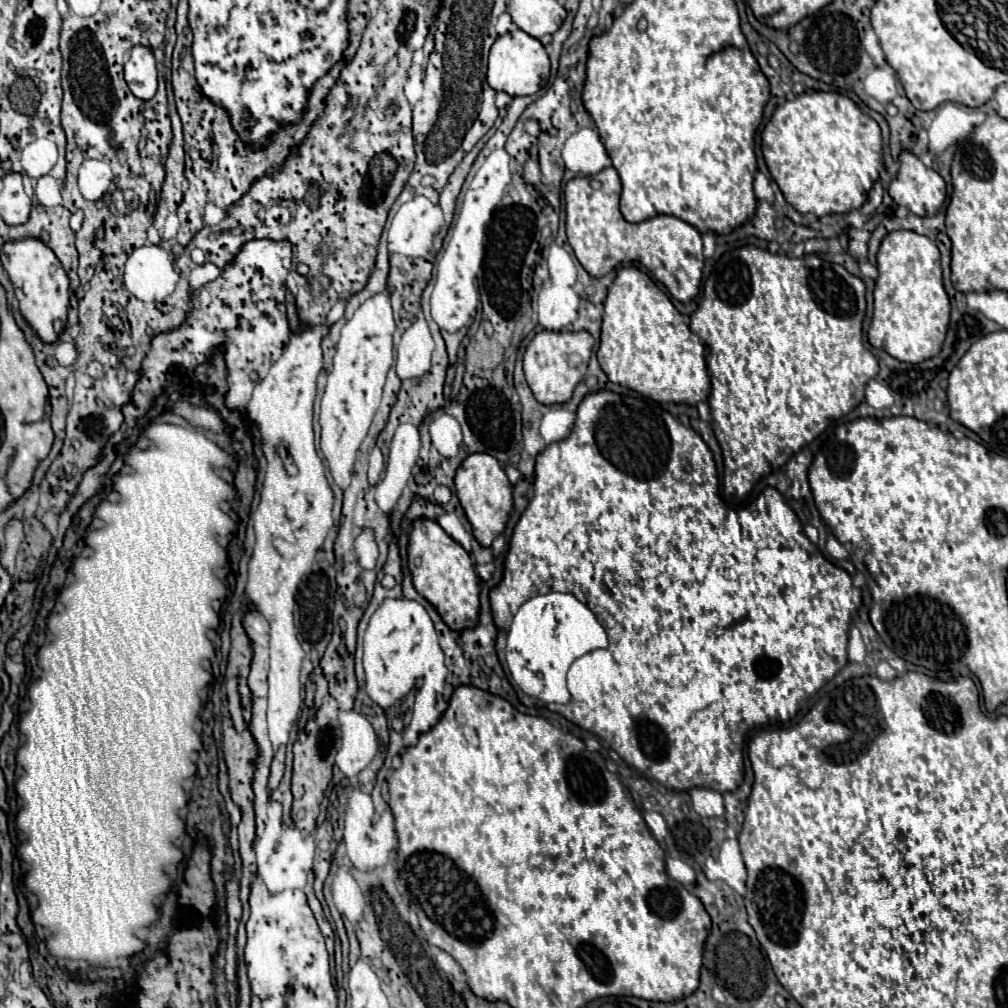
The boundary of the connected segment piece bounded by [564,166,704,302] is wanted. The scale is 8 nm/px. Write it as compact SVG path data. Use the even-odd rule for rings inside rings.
M610 166L596 176L578 176L568 180L564 188L566 200L566 234L578 262L590 276L606 276L618 264L640 262L670 294L680 302L690 302L698 294L704 254L702 234L676 216L654 216L638 224L624 220L618 208L620 178Z

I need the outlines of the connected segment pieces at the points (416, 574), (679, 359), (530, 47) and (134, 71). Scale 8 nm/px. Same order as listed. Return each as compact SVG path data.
M418 518L412 522L408 536L408 568L412 574L414 588L424 596L442 616L452 630L476 626L478 622L478 596L480 584L470 554L450 538L436 520Z
M636 266L620 268L612 286L608 288L608 296L604 300L598 362L612 382L632 388L656 402L698 404L706 400L710 392L710 376L706 370L702 340L684 324L682 314L674 308L670 298L654 284L654 280Z
M518 28L496 38L490 50L488 74L486 74L490 88L502 90L510 96L528 96L528 94L536 94L548 82L548 76L550 76L550 60L540 40L528 36Z
M140 45L132 48L124 64L124 76L136 98L146 102L156 96L156 62L151 48Z

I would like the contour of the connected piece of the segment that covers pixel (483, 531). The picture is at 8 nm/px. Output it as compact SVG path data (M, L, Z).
M474 452L464 458L464 462L458 466L456 476L456 494L458 500L468 516L468 522L472 524L472 534L482 546L490 546L492 540L502 534L508 514L512 512L512 484L500 466L500 462L486 454L486 452Z

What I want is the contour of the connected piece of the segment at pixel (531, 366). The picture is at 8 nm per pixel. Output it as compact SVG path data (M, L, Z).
M538 332L524 352L524 374L530 390L542 404L562 404L570 400L574 386L584 378L594 338L586 332Z

